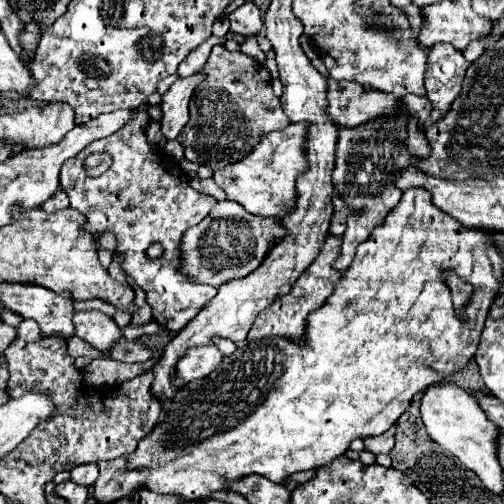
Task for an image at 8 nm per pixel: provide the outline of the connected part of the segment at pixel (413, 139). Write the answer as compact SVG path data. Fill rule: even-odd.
M410 119L410 123L408 123L408 139L406 139L406 145L408 145L408 151L414 157L428 157L428 153L430 153L428 141L426 141L424 133L418 131L418 125L416 125L414 119Z

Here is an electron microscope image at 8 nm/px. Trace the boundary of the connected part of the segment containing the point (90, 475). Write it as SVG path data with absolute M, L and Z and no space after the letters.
M76 465L76 469L70 471L72 473L72 481L74 483L80 483L80 485L94 485L96 477L98 477L98 465Z

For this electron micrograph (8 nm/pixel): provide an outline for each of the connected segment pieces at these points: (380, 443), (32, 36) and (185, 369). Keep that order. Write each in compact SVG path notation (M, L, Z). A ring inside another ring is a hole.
M390 427L386 433L376 435L376 437L366 437L366 439L362 439L362 441L364 441L366 449L372 451L374 455L378 455L378 453L388 453L388 451L394 447L394 433L396 433L396 429Z
M30 23L24 27L24 33L20 35L20 45L24 47L26 53L32 53L38 45L38 25Z
M214 345L192 347L176 363L176 371L184 379L184 383L204 379L204 377L208 377L208 373L212 373L212 369L216 369L216 365L220 365L222 357L224 355Z

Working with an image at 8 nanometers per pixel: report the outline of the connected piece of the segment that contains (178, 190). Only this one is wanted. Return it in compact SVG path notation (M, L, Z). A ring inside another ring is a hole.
M136 111L134 119L124 125L124 129L116 131L108 139L90 143L88 149L62 165L60 187L68 193L70 207L78 209L86 217L82 229L92 233L96 243L104 231L112 231L116 235L112 259L118 259L122 271L144 289L154 321L172 331L180 331L218 293L214 287L188 287L178 265L182 233L200 223L212 211L216 199L192 189L182 167L148 143L148 125L150 115ZM92 153L108 153L112 157L108 173L102 173L100 177L88 177L88 173L84 173L84 161ZM152 243L162 243L162 257L152 259L146 255L146 249Z

